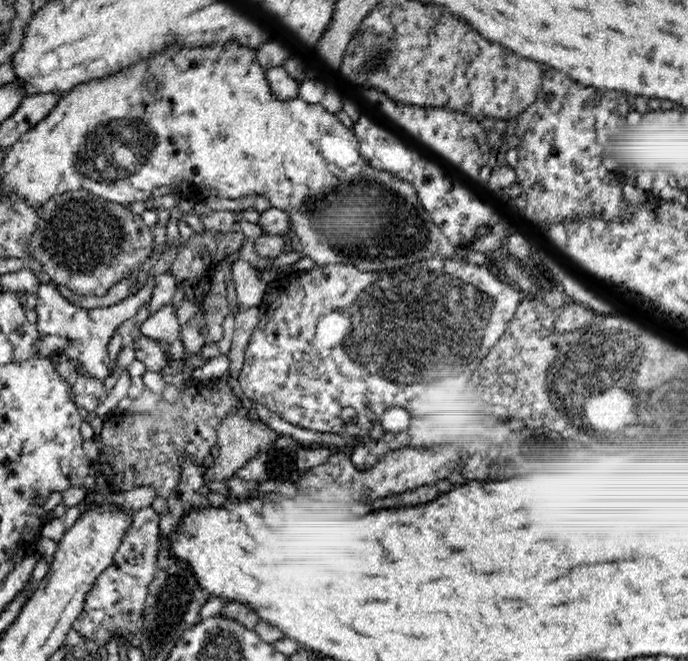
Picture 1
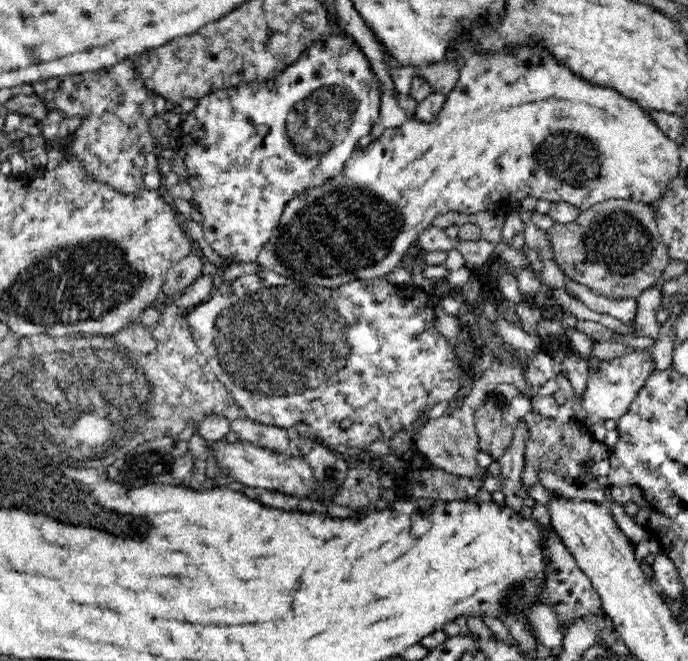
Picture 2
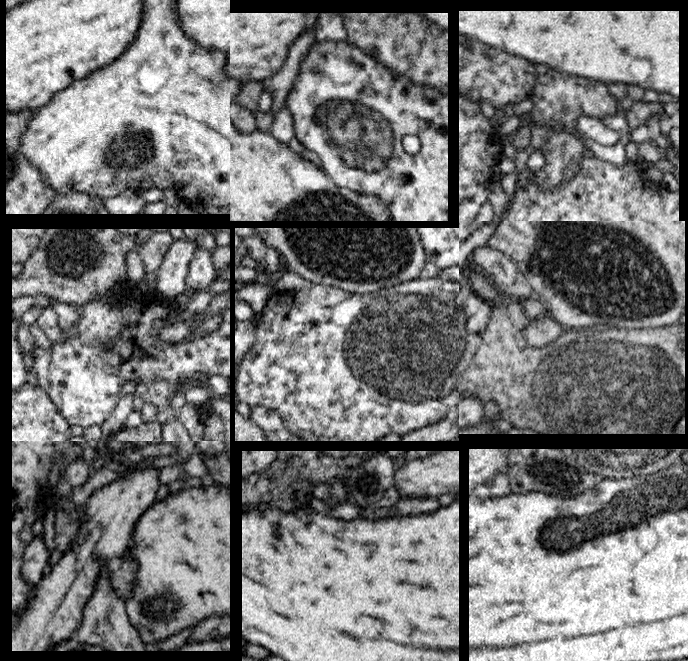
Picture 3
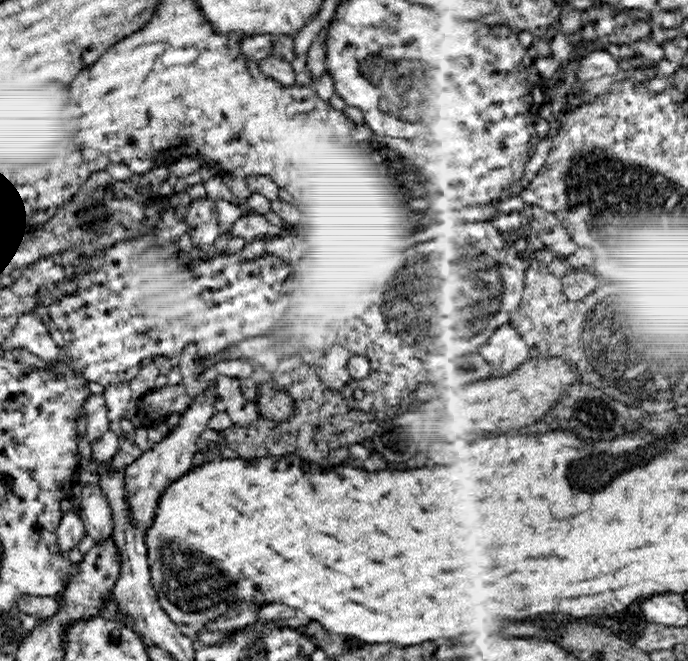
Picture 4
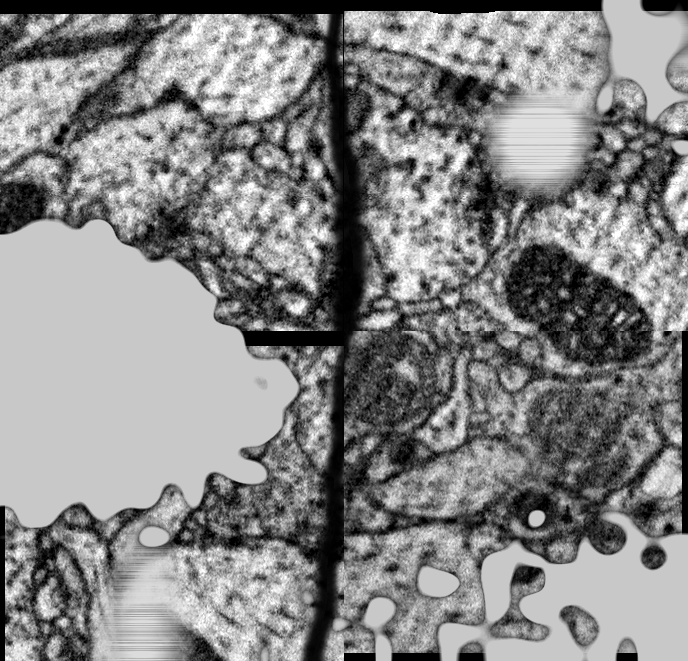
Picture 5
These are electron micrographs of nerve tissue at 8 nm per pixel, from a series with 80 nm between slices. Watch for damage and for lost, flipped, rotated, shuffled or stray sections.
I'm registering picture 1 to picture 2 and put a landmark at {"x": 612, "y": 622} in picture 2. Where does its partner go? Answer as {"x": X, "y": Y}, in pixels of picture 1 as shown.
{"x": 78, "y": 618}

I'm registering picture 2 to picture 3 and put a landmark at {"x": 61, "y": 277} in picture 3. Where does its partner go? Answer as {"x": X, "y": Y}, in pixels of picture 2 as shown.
{"x": 637, "y": 269}

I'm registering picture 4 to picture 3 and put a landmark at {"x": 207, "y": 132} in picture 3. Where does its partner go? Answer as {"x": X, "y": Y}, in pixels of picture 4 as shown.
{"x": 236, "y": 106}

